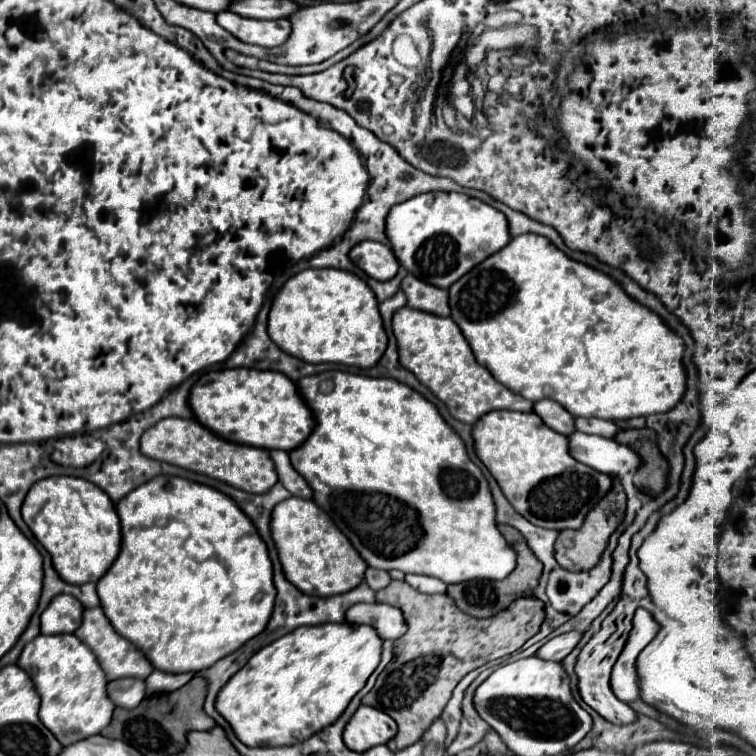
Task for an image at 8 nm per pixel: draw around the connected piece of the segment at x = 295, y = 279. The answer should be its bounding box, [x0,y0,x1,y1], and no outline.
[268,268,388,368]

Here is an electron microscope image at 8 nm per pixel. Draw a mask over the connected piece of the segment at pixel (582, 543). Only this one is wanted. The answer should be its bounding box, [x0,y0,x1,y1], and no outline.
[554,478,626,572]

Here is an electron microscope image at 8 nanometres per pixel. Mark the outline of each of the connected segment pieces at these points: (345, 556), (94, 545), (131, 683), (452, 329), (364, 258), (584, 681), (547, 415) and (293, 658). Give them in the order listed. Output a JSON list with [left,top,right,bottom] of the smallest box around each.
[[272,496,368,596],[22,476,120,584],[108,678,146,708],[392,306,532,424],[350,240,398,280],[576,628,638,726],[534,400,574,436],[216,622,382,746]]

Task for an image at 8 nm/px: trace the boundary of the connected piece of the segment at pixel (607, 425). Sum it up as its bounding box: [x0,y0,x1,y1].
[576,418,620,438]

